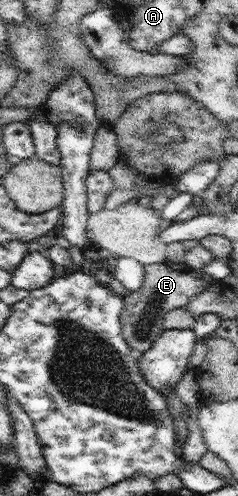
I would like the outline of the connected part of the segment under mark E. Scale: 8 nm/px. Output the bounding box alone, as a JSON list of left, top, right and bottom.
[119,262,214,354]

